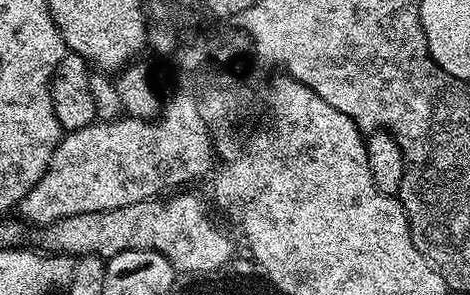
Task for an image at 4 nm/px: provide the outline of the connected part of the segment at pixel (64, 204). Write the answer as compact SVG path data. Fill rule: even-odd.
M119 116L114 120L96 120L85 128L64 133L63 137L59 139L59 146L53 152L49 168L41 176L41 180L37 180L37 184L32 188L32 190L27 193L21 201L19 201L17 207L18 213L23 213L21 218L24 223L30 224L30 222L32 222L33 225L39 226L38 228L46 228L62 218L81 216L85 212L105 212L106 210L112 210L113 208L125 208L129 204L137 204L138 202L149 202L158 199L160 195L162 195L159 194L162 190L169 190L165 192L171 192L176 188L186 187L188 183L185 172L183 172L183 170L173 170L173 172L171 172L171 168L165 170L165 168L163 168L163 162L161 162L161 156L167 156L167 154L161 154L159 148L155 148L155 130L149 128L149 120L133 118L130 116Z

